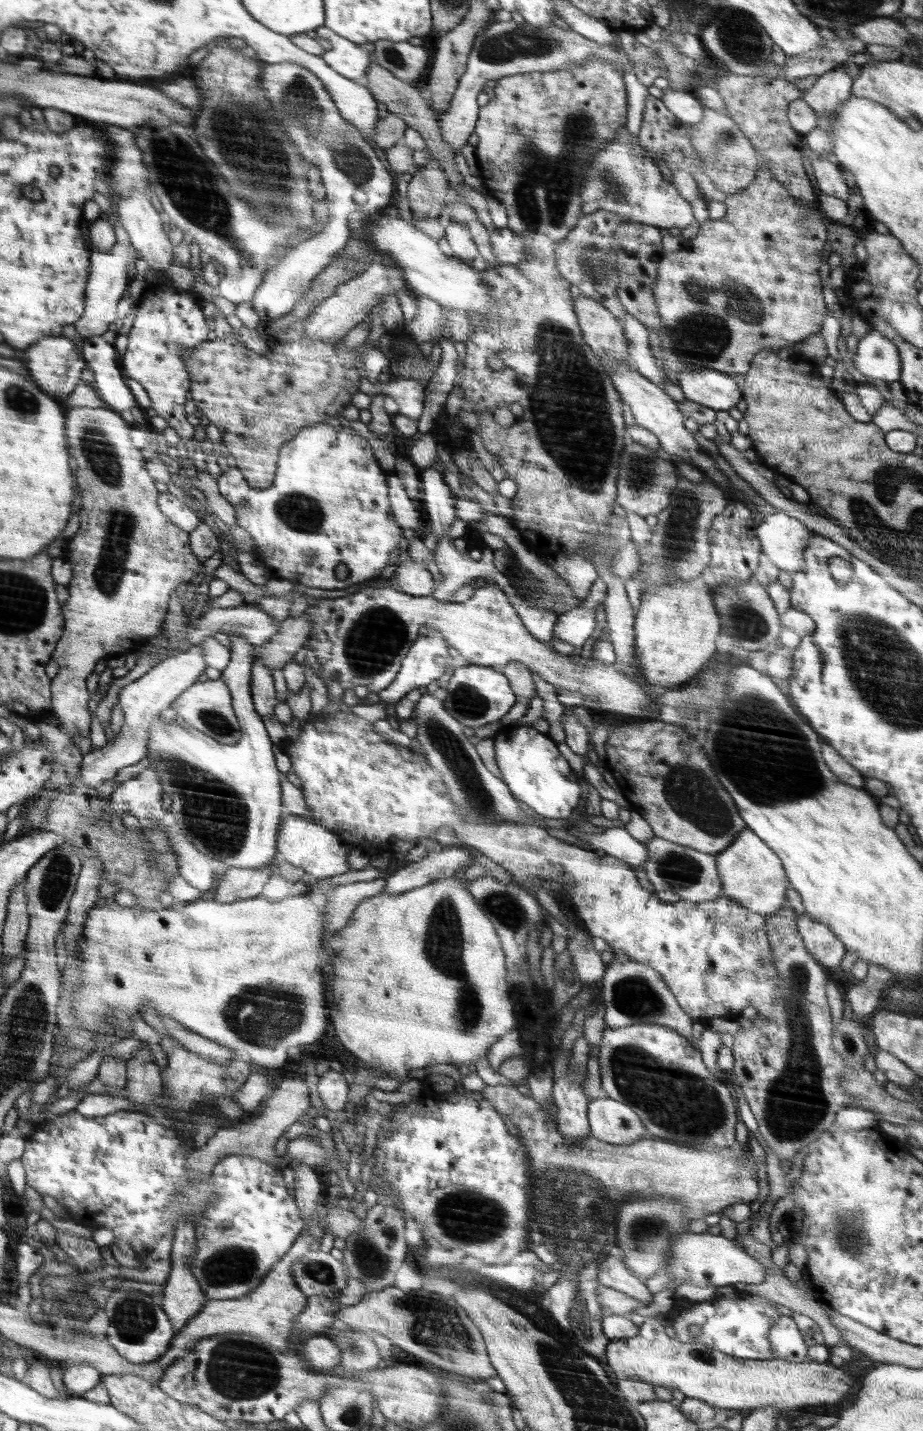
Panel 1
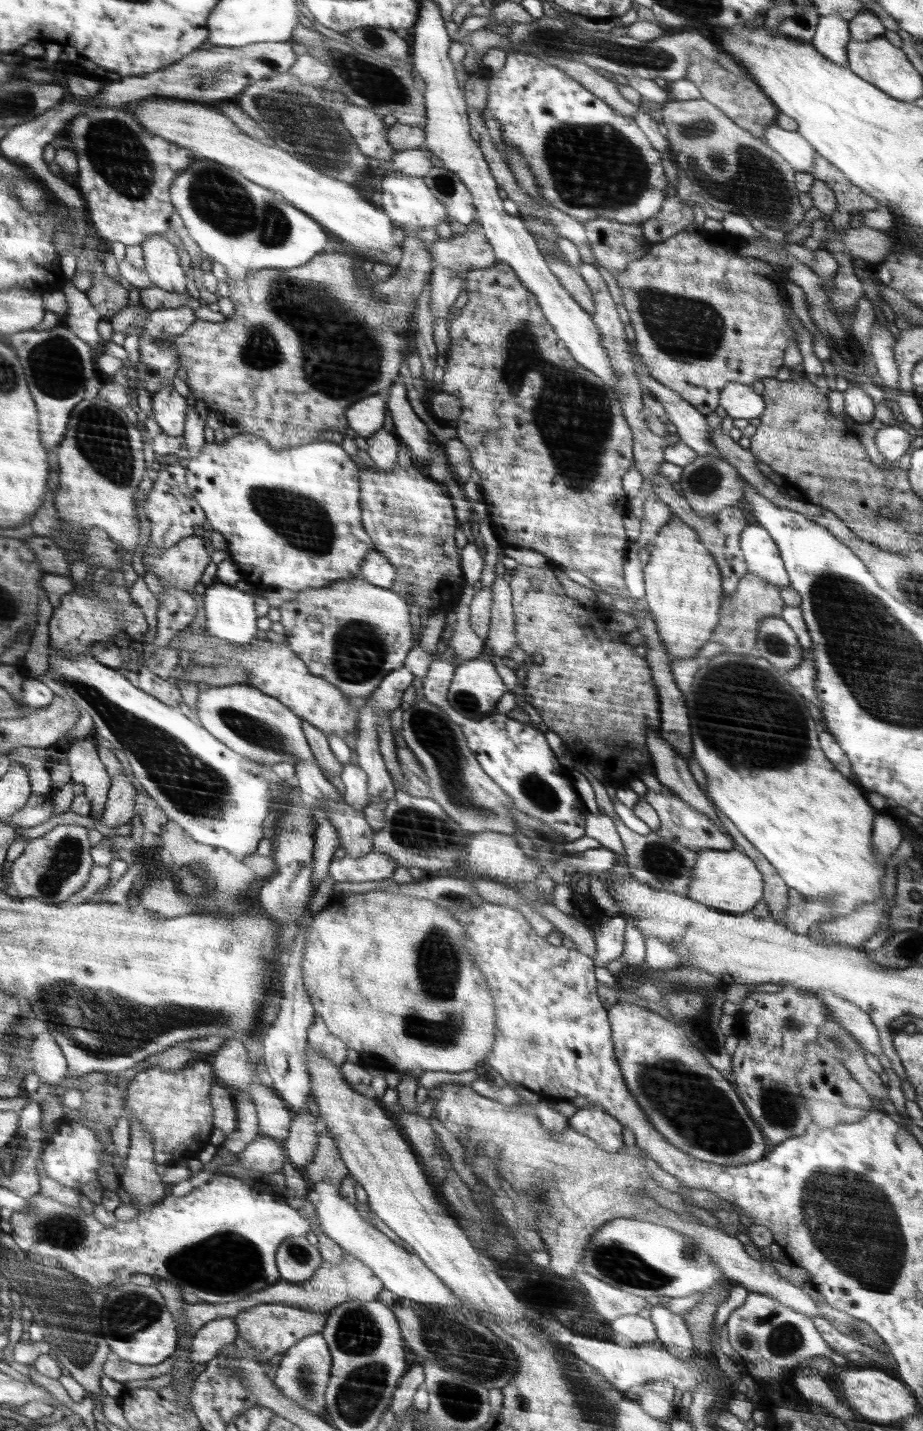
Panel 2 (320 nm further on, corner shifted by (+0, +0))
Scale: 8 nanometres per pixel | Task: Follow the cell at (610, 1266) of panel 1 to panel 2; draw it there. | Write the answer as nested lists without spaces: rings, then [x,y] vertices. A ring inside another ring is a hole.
[[[664,1301],[652,1302],[650,1308],[650,1320],[657,1334],[657,1342],[666,1346],[674,1357],[688,1361],[694,1352],[694,1344],[682,1316],[668,1310]]]

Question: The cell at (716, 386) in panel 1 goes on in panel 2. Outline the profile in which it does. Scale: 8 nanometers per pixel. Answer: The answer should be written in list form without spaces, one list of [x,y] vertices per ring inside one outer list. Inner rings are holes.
[[[738,382],[728,383],[718,395],[718,402],[732,419],[758,419],[765,411],[762,396],[752,386]]]

